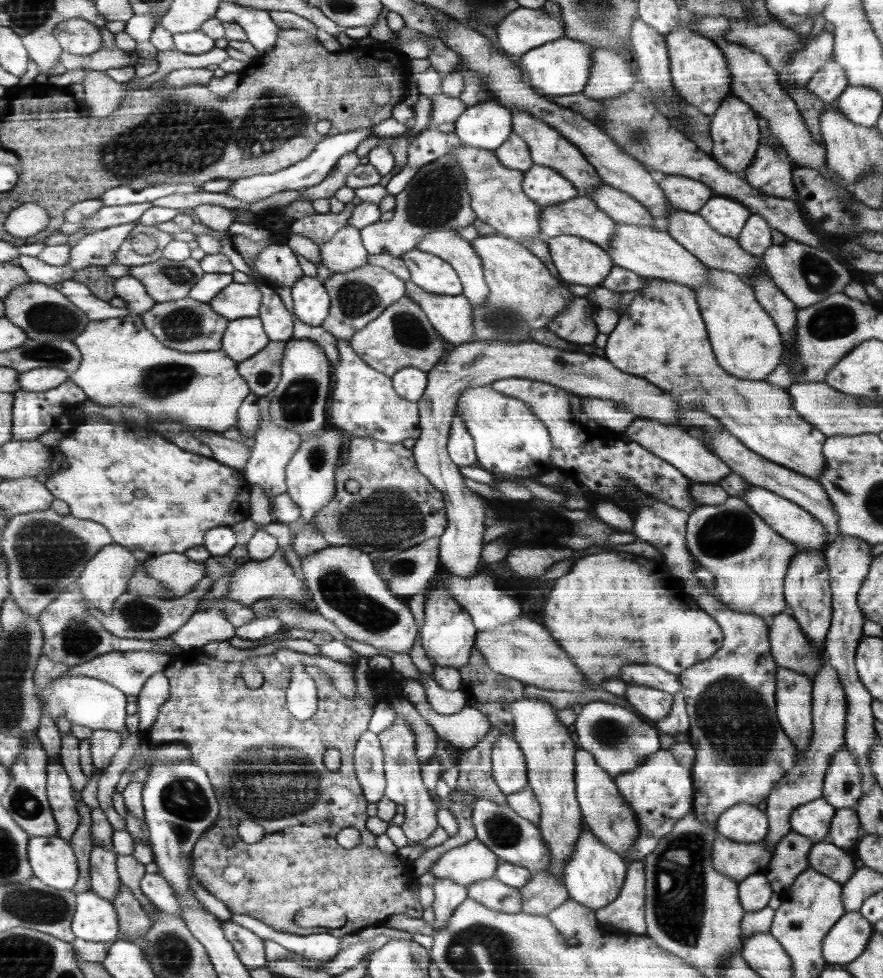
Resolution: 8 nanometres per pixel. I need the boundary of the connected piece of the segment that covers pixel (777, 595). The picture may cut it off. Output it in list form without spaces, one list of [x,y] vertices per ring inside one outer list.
[[[740,496],[728,497],[726,502],[715,505],[699,505],[687,520],[687,548],[698,564],[707,568],[715,578],[714,591],[728,608],[738,612],[758,615],[767,619],[788,610],[784,588],[787,570],[798,551],[798,546],[778,533],[753,510]]]

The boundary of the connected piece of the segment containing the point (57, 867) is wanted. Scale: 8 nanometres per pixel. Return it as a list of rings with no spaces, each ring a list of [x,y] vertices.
[[[59,836],[31,837],[29,855],[35,876],[46,884],[73,891],[83,875],[79,857],[70,841]]]

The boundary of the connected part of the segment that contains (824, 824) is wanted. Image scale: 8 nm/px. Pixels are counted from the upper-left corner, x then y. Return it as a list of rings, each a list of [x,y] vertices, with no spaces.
[[[822,798],[797,808],[791,819],[792,830],[815,841],[828,839],[831,825],[838,810]]]

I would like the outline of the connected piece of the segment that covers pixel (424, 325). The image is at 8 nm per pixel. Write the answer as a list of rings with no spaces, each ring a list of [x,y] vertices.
[[[405,296],[390,304],[378,318],[364,326],[363,331],[356,333],[349,346],[367,366],[391,377],[404,367],[416,367],[430,373],[443,355],[444,342],[427,320],[422,306]]]

